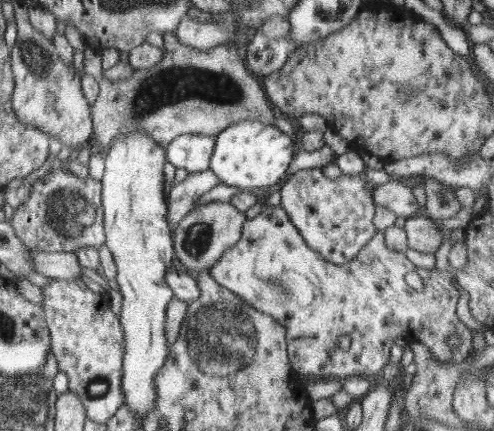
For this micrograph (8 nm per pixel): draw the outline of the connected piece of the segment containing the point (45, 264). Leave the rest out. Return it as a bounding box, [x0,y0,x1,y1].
[32,251,84,279]

